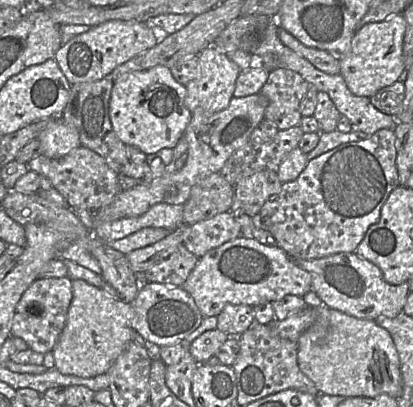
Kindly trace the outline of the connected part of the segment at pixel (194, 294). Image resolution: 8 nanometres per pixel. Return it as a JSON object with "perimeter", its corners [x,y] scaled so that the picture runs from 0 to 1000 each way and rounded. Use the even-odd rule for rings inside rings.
{"perimeter":[[[581,577],[489,629],[438,705],[467,732],[492,779],[518,779],[547,749],[613,754],[659,744],[692,725],[731,730],[755,713],[755,686],[680,609]]]}

